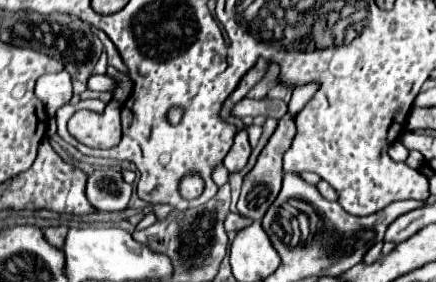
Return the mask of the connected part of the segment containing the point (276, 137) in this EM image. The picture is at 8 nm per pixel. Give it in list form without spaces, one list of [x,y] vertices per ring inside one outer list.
[[[287,112],[277,123],[277,129],[275,133],[269,139],[267,145],[263,147],[255,167],[245,175],[245,181],[243,181],[243,189],[241,189],[241,197],[237,201],[237,209],[243,217],[247,219],[263,219],[263,215],[267,213],[269,205],[277,199],[279,195],[279,189],[281,189],[281,179],[283,179],[283,167],[281,167],[281,161],[283,161],[283,155],[293,139],[295,139],[295,133],[297,133],[297,127],[295,127],[295,117],[291,113]]]

